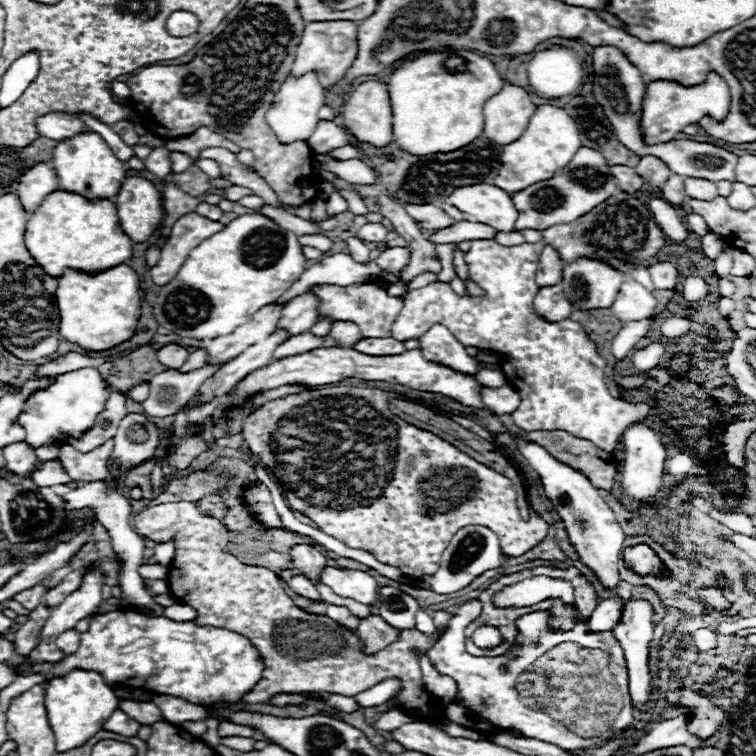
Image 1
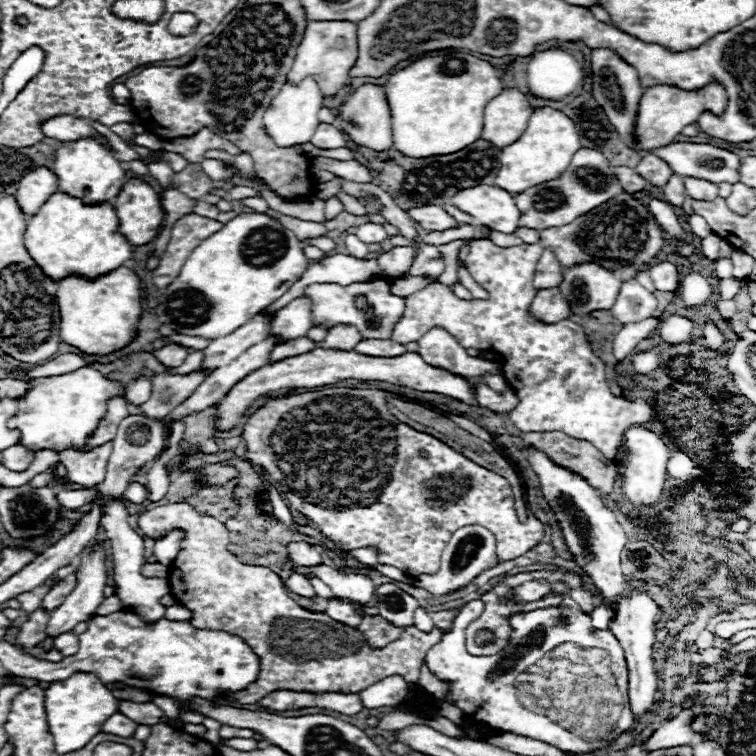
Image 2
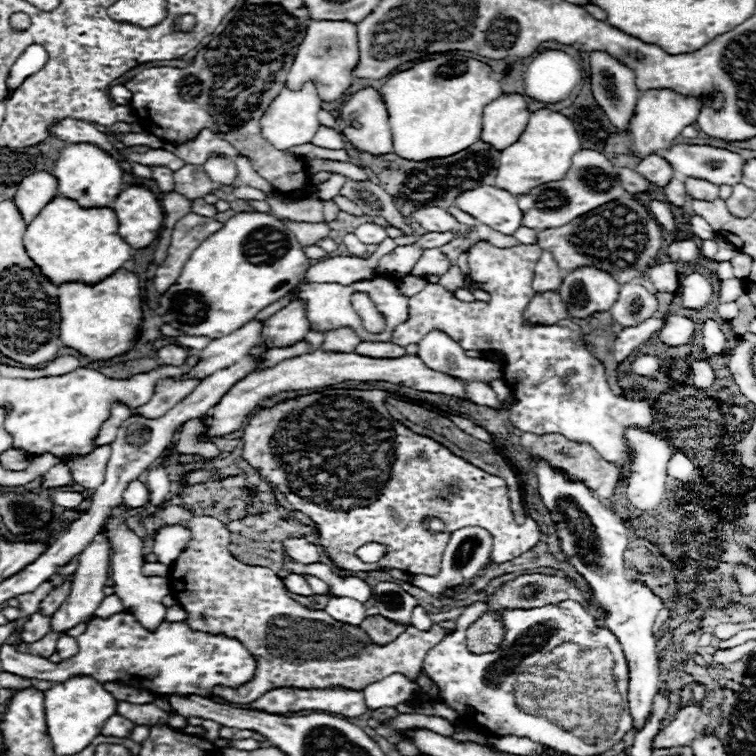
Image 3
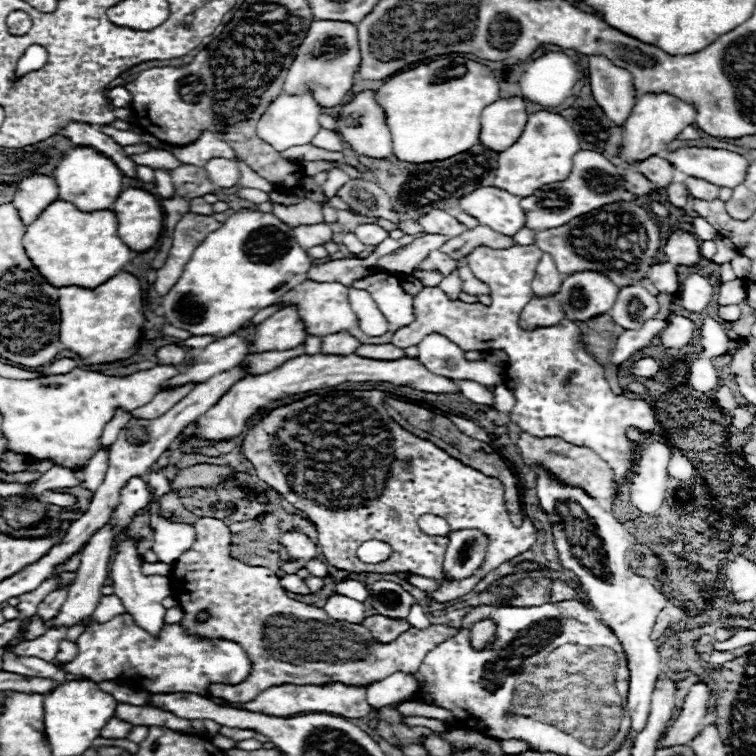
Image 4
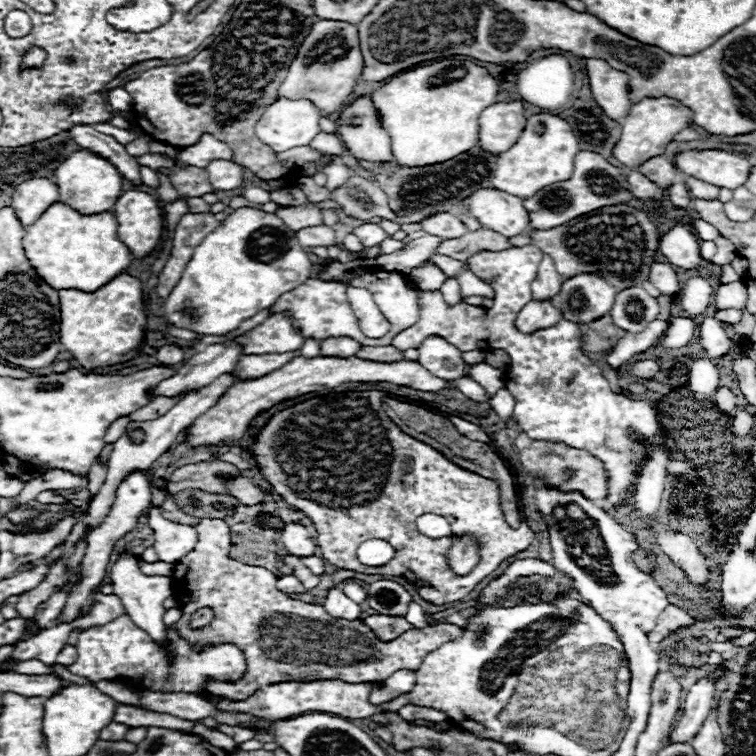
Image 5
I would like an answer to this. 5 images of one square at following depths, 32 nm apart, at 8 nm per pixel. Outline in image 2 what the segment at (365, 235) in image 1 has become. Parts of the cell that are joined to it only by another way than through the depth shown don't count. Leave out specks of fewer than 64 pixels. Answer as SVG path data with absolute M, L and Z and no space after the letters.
M362 224L358 230L356 230L356 236L364 242L364 244L378 244L382 240L386 240L386 230L382 224Z

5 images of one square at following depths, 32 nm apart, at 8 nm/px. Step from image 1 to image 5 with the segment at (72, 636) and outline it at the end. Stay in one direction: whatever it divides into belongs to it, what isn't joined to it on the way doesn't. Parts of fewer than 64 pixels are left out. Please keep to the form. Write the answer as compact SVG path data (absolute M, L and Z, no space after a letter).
M64 646L64 650L58 654L56 658L56 664L62 664L62 666L70 666L72 662L76 660L76 648L74 646Z

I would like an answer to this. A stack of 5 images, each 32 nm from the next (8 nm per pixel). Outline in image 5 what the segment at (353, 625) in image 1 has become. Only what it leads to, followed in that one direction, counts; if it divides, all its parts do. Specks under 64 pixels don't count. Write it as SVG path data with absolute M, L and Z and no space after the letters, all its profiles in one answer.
M332 586L326 594L324 602L326 612L330 612L336 618L346 618L346 620L358 620L360 618L360 606L354 604L342 590L340 586Z

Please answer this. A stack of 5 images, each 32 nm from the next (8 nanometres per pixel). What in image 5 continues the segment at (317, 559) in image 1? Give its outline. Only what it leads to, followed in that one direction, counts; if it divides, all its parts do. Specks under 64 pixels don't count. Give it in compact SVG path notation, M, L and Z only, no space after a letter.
M294 522L294 524L288 524L284 530L282 530L282 538L280 542L286 546L286 550L294 556L300 556L300 558L306 558L306 556L312 556L314 550L318 550L318 546L314 544L314 540L310 538L308 530Z

